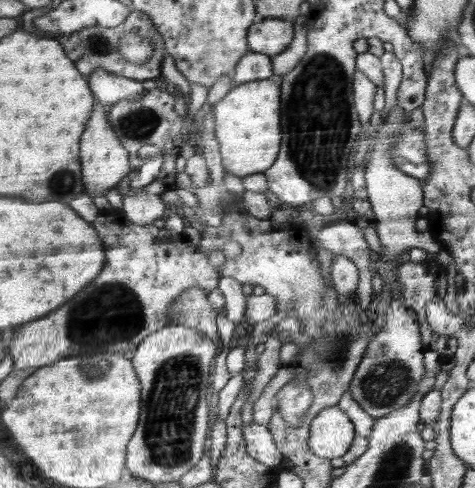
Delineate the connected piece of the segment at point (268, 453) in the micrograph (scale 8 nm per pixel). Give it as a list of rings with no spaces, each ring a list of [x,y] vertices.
[[[256,423],[243,426],[242,437],[246,441],[246,452],[250,456],[266,466],[284,466],[283,454],[276,448],[276,442],[267,426]]]

